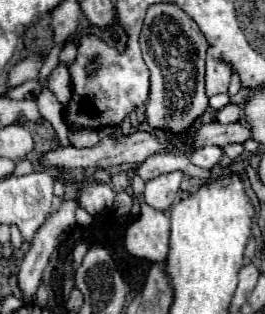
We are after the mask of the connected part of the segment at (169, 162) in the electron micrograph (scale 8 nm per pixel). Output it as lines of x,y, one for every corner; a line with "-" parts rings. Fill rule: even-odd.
161,152
161,154
149,156
137,168
137,174
143,180
153,180
155,176
161,176
161,174
167,174
167,172
173,172
173,170
183,170
187,176
195,176
195,178
203,178
203,180
209,180
211,178
211,172
209,170
199,168
199,166
193,166
189,162
189,158
175,156
175,154
169,154
169,152

